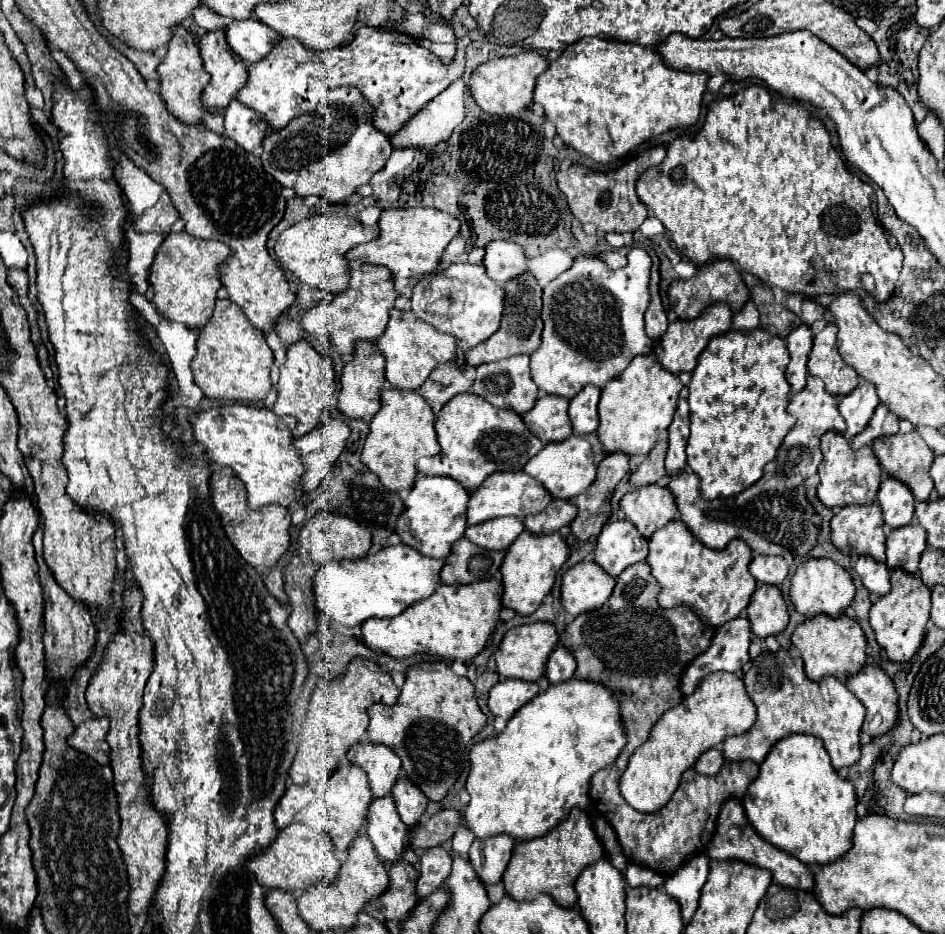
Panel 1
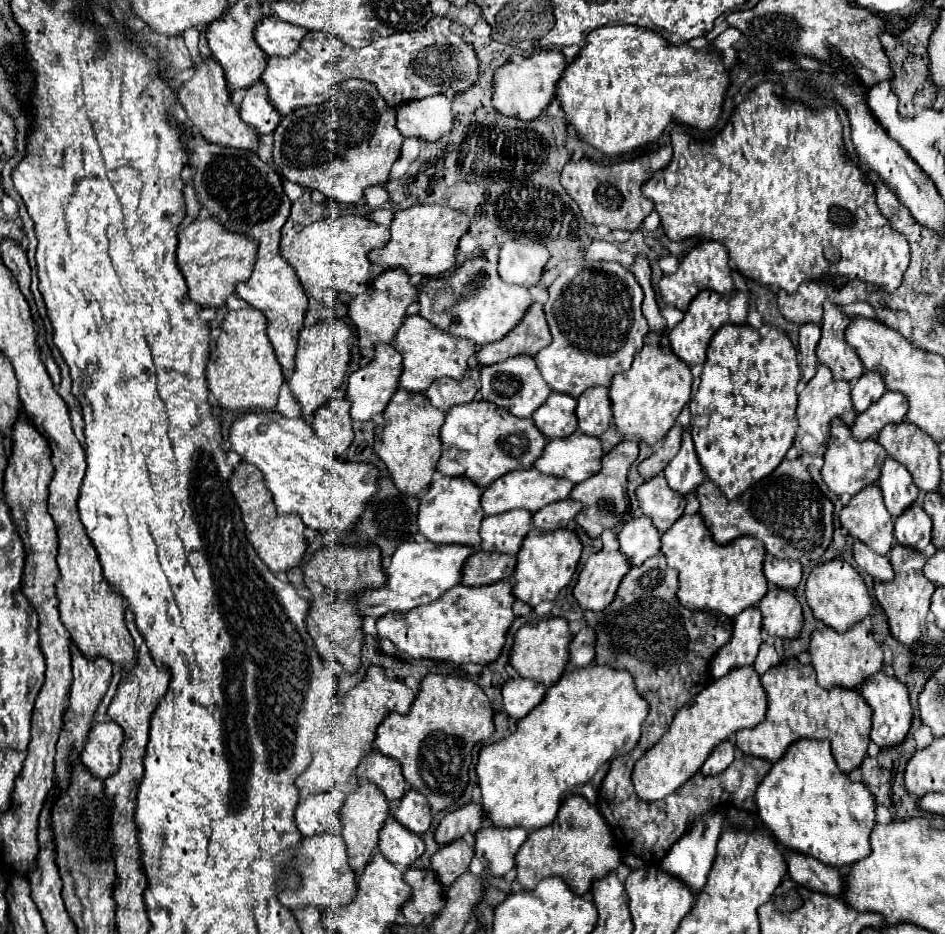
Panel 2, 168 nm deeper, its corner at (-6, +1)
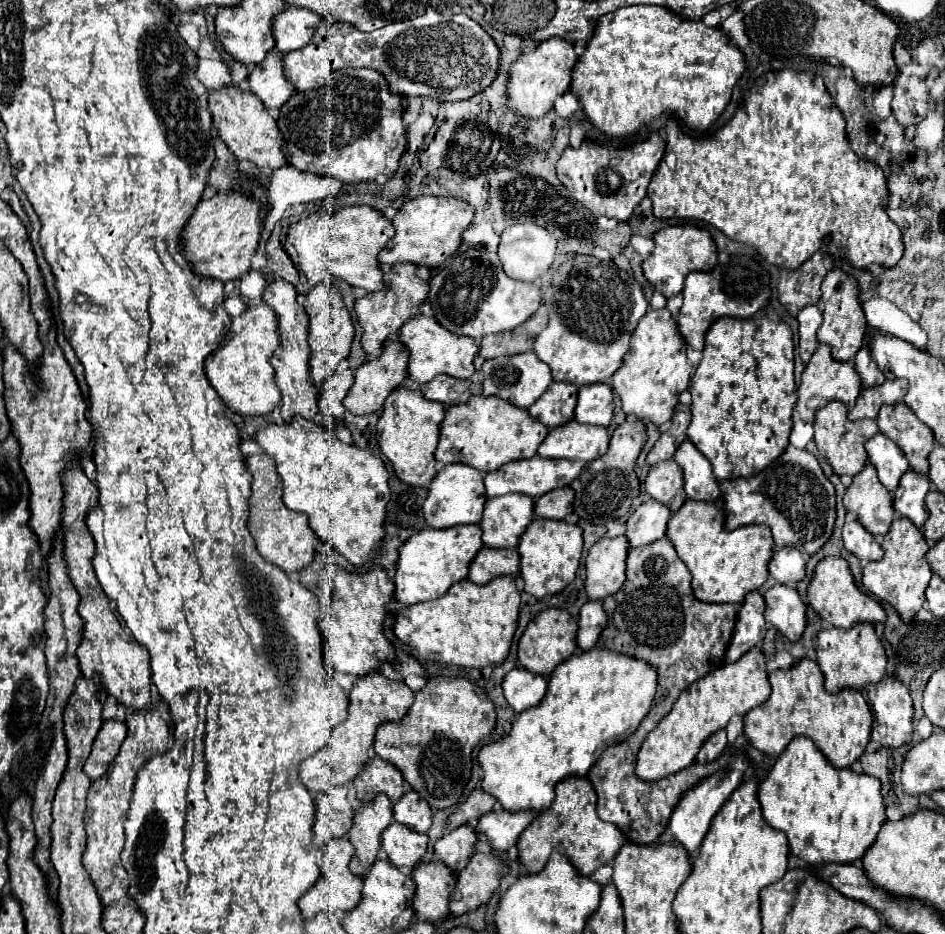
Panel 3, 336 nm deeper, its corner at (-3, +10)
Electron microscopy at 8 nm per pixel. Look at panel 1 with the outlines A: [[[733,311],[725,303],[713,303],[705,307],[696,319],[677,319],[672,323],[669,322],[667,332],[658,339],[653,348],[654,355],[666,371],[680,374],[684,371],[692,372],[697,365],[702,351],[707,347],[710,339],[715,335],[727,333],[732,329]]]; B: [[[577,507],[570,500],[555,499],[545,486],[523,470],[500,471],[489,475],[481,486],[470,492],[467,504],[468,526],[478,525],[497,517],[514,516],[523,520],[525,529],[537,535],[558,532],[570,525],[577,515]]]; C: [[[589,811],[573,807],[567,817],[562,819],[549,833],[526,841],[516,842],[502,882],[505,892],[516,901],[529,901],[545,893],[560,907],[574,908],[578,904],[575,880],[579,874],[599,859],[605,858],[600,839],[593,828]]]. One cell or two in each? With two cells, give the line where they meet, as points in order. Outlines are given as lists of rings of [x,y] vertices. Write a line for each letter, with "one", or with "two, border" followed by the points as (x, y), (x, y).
A: one
B: two, border (553, 498), (539, 512), (529, 514), (522, 519)
C: one

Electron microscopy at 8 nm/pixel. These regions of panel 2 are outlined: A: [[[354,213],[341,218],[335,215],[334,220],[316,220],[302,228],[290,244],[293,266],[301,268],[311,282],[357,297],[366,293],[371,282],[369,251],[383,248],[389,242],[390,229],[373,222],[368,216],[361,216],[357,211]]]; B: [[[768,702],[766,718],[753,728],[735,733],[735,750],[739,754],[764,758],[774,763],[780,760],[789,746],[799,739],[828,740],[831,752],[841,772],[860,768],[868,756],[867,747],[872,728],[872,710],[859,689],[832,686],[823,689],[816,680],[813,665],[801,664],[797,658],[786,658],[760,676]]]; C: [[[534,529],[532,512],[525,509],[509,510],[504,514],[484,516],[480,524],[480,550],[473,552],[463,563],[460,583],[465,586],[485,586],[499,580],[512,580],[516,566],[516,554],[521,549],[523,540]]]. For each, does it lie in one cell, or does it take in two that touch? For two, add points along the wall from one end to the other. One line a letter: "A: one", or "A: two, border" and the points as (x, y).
A: one
B: one
C: two, border (480, 549), (498, 551), (515, 555)

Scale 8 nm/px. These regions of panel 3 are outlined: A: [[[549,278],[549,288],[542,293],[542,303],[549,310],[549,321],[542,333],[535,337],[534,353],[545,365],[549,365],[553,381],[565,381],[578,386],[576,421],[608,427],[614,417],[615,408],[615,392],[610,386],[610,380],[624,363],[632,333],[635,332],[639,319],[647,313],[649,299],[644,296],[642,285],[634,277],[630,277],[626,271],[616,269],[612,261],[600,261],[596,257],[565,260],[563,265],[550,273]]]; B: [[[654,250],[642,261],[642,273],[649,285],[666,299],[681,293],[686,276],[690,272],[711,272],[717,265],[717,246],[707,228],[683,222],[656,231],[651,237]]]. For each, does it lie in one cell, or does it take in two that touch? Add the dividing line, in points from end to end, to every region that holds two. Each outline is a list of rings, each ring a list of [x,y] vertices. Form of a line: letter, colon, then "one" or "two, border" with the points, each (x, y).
A: two, border (609, 383), (584, 384), (578, 387)
B: one

